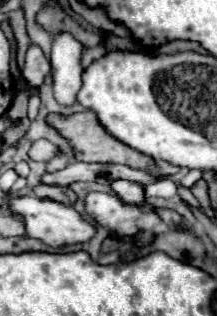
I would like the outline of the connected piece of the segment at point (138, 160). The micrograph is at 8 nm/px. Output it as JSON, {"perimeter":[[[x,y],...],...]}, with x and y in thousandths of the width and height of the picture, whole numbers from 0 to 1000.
{"perimeter":[[[392,348],[392,354],[373,354],[373,361],[336,361],[336,367],[309,367],[309,373],[235,361],[235,367],[217,373],[217,386],[226,386],[235,399],[253,399],[253,405],[263,405],[263,411],[300,430],[300,437],[318,437],[318,443],[346,456],[336,487],[346,487],[346,500],[355,500],[355,506],[373,506],[373,513],[576,519],[576,525],[641,532],[641,538],[687,538],[687,532],[705,532],[705,525],[714,525],[714,506],[705,506],[696,494],[650,487],[641,475],[594,468],[594,462],[585,462],[585,456],[567,456],[558,443],[521,437],[521,430],[512,430],[512,424],[475,405],[475,392],[456,386],[447,361],[438,361],[438,354],[419,354],[419,348]]]}

